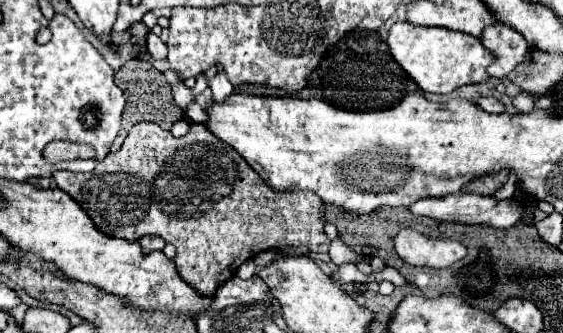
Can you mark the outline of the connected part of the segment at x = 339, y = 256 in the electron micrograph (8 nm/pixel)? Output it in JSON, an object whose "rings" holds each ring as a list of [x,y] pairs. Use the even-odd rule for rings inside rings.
{"rings":[[[335,238],[335,240],[331,242],[331,246],[329,246],[329,258],[331,258],[331,262],[337,264],[337,266],[341,266],[341,264],[345,264],[345,262],[351,262],[351,264],[361,262],[361,256],[357,256],[355,252],[349,252],[347,246],[345,246],[339,238]]]}

